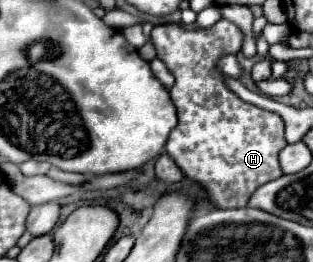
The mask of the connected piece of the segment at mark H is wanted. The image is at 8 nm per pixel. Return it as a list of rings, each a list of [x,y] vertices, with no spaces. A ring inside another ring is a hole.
[[[227,19],[199,31],[157,25],[153,27],[151,41],[157,49],[157,59],[175,75],[171,99],[177,105],[178,124],[167,139],[167,153],[175,157],[189,179],[207,189],[213,205],[221,209],[245,207],[257,187],[281,175],[277,155],[287,141],[281,115],[239,99],[225,85],[225,75],[217,71],[217,61],[223,55],[241,49],[241,31]]]

